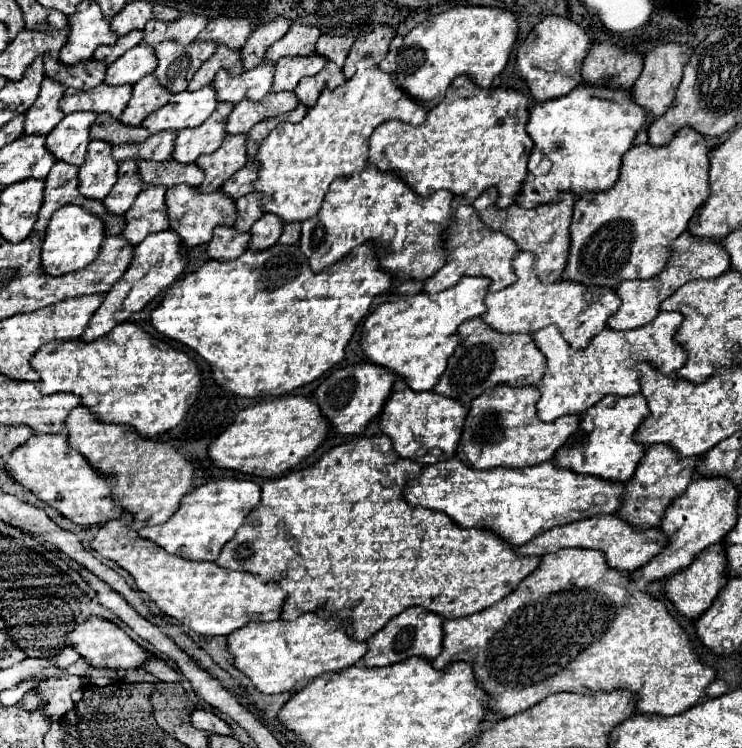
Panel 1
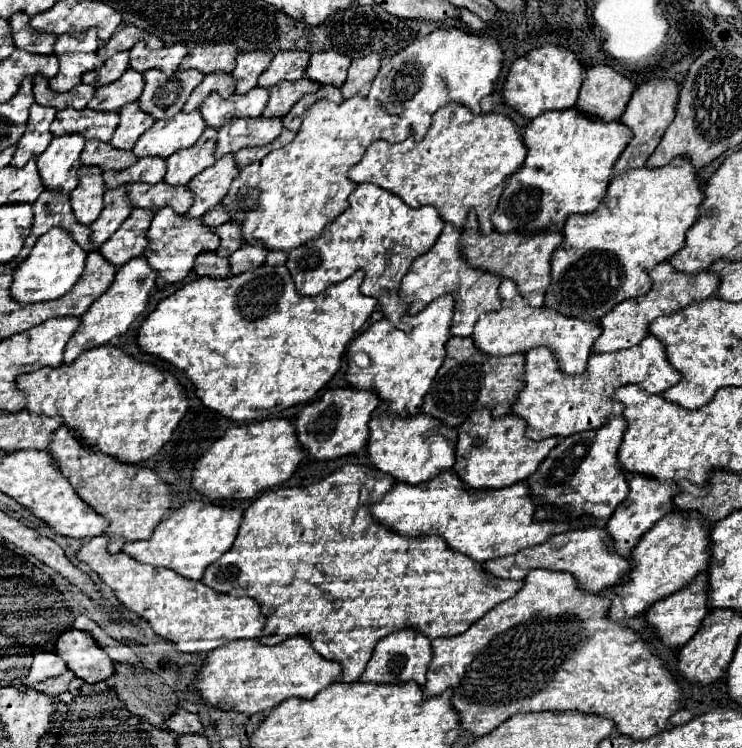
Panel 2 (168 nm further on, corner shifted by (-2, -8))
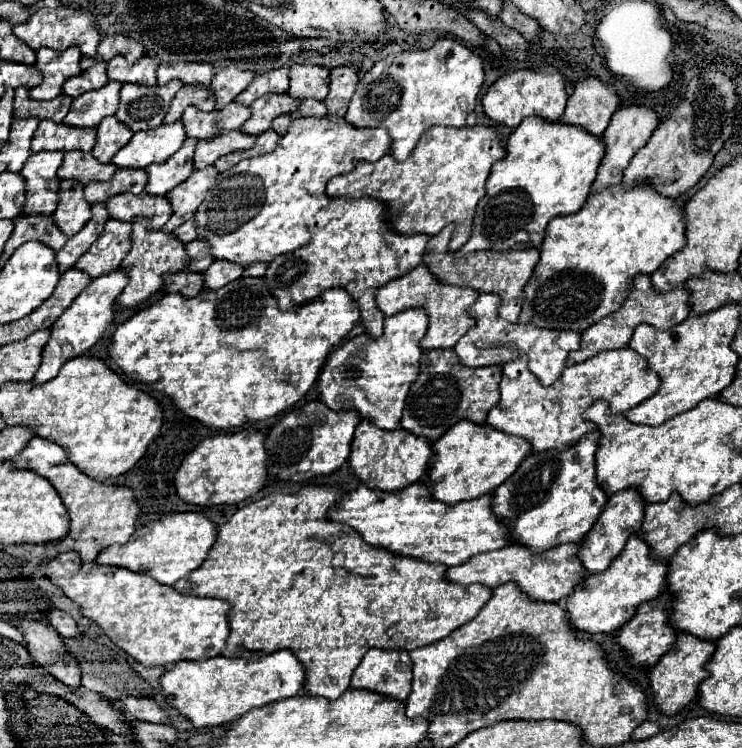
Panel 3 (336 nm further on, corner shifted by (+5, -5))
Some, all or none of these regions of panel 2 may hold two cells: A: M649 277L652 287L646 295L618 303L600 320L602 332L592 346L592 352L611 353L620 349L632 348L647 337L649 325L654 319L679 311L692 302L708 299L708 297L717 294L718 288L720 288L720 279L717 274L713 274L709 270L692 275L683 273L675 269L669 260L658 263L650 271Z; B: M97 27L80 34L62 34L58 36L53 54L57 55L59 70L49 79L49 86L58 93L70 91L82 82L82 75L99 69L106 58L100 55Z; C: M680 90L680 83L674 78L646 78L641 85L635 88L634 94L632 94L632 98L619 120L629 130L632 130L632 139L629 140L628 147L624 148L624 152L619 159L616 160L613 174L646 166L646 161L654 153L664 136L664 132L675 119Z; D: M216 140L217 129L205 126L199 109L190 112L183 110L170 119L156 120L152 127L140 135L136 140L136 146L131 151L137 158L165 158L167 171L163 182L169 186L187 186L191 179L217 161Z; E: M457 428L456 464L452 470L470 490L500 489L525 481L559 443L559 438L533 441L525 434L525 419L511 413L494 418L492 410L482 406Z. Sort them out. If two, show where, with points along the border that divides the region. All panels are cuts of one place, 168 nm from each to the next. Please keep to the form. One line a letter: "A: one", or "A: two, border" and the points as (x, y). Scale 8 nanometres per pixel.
A: one
B: one
C: one
D: two, border (207, 127), (193, 145), (185, 149), (178, 149), (165, 158)
E: one

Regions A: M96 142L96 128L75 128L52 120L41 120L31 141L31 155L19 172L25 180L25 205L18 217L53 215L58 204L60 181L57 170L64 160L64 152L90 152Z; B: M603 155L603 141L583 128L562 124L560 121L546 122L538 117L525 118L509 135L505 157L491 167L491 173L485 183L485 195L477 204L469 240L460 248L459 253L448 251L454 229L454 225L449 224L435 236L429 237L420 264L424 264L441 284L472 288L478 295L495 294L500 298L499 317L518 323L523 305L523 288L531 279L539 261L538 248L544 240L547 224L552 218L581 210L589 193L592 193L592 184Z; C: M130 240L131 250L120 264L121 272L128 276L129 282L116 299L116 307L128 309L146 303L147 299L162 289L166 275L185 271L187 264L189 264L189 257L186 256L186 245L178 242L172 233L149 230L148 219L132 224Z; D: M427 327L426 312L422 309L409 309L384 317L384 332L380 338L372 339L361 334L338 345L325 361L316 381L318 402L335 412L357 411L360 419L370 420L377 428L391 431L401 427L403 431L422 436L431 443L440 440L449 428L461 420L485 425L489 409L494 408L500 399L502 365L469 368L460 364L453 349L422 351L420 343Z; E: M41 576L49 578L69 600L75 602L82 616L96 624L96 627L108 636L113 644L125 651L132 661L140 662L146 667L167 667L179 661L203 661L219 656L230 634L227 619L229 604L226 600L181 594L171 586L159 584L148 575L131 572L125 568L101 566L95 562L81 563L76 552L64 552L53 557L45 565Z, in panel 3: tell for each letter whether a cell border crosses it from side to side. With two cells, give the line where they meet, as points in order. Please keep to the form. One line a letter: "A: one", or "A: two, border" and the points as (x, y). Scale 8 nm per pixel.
A: two, border (31, 153), (54, 150), (60, 150), (63, 153)
B: two, border (537, 249), (528, 247), (506, 251), (480, 250), (459, 253)
C: one
D: two, border (422, 351), (418, 374), (408, 387), (404, 399), (399, 426)
E: one

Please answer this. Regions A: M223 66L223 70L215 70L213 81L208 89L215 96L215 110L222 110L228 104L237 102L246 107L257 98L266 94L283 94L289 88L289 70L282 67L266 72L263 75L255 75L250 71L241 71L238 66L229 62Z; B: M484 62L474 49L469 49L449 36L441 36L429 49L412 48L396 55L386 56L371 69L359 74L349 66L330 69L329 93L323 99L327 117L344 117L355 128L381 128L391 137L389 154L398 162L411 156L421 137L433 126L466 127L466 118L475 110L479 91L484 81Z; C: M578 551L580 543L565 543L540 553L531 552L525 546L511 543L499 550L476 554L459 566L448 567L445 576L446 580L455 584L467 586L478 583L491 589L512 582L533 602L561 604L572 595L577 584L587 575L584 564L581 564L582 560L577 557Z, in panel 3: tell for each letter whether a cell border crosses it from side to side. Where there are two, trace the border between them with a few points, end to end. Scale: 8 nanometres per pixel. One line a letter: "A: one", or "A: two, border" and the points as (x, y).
A: two, border (255, 75), (244, 88), (234, 100)
B: two, border (361, 74), (348, 101), (344, 116)
C: one

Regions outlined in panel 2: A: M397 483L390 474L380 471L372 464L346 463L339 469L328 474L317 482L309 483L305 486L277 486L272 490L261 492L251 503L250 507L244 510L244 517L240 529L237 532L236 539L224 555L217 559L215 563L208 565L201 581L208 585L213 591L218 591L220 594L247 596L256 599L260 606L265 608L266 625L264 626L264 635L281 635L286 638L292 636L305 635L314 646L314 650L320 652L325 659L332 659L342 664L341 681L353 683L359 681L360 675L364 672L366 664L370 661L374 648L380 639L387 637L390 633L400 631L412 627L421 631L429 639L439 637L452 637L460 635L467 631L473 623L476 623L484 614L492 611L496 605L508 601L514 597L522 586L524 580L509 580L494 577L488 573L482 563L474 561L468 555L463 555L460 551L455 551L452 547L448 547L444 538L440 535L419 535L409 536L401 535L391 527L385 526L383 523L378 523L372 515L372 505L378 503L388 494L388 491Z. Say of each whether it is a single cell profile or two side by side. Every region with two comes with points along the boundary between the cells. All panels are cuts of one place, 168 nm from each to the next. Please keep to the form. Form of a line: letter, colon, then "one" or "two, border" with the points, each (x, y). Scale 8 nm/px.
A: one

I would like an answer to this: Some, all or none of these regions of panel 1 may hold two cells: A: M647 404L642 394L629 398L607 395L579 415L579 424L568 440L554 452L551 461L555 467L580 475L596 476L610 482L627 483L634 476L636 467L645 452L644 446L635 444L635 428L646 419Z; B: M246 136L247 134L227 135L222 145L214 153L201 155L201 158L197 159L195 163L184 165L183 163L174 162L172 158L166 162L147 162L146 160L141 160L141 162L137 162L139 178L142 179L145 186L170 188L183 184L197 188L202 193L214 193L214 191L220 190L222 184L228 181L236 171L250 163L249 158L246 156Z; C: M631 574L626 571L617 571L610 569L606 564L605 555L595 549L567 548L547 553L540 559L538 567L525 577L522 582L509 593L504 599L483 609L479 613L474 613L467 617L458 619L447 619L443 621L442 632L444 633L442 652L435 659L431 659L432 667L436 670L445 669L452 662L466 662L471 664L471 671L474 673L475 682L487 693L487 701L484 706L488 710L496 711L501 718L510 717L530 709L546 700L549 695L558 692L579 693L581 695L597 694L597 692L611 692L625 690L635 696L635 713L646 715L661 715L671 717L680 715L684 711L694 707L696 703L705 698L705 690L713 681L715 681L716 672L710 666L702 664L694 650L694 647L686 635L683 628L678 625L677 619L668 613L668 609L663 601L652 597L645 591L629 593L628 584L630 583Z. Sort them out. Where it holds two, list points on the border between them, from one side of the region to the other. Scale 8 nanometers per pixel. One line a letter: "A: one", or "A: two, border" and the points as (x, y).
A: one
B: two, border (195, 163), (203, 175), (203, 179), (197, 188)
C: one

